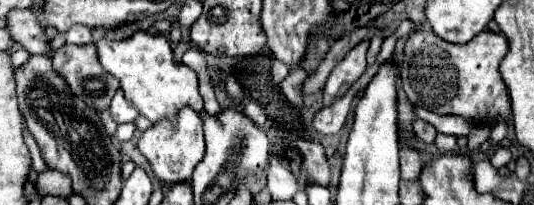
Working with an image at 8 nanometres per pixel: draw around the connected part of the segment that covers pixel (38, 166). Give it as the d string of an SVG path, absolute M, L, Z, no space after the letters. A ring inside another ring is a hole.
M23 123L23 125L24 125L23 135L24 135L25 143L31 153L31 158L33 161L32 164L33 170L38 174L43 173L48 169L48 167L41 156L41 152L39 150L36 141L34 140L34 137L31 135L31 133L29 133L26 124Z

